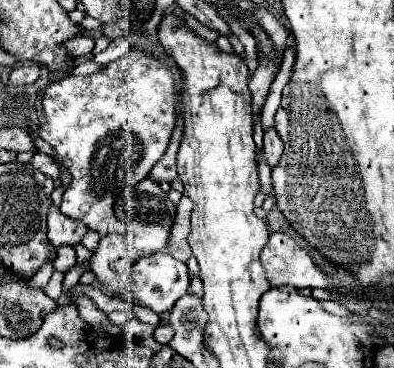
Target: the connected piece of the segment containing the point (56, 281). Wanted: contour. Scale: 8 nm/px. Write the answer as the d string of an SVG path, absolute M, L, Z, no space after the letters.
M54 272L52 278L50 278L50 282L44 288L44 294L50 296L50 298L54 298L54 300L58 300L58 296L62 292L62 280L64 280L64 276L60 272Z

